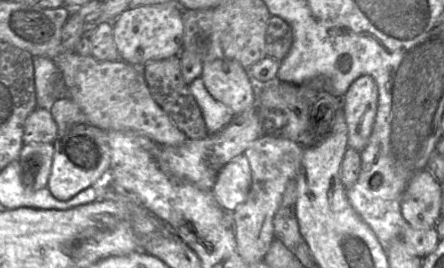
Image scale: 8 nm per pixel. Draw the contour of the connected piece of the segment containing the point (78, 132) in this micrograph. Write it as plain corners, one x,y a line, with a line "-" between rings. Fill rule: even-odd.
69,96
54,101
49,111
57,125
57,134
47,187
57,200
68,201
82,190
98,185
102,182
100,179
107,176
111,161
107,132
89,124
80,107

